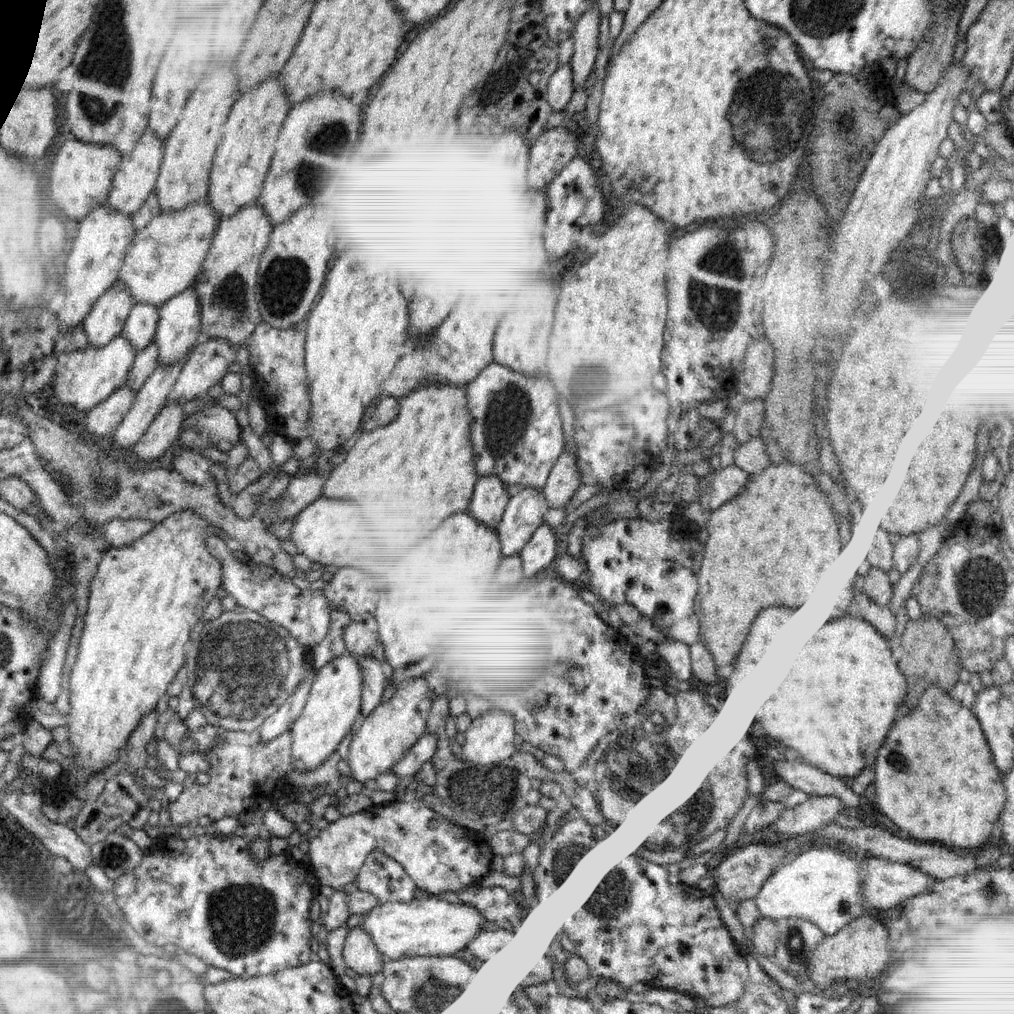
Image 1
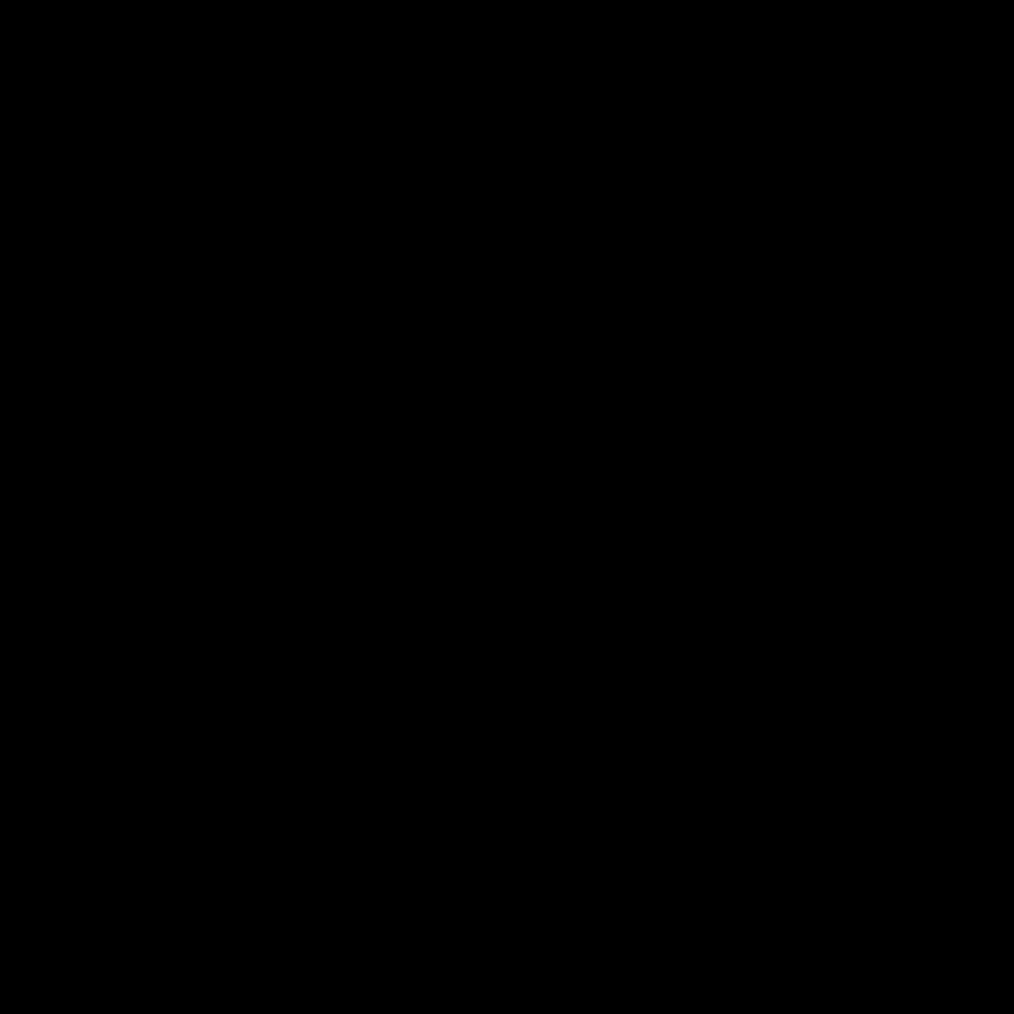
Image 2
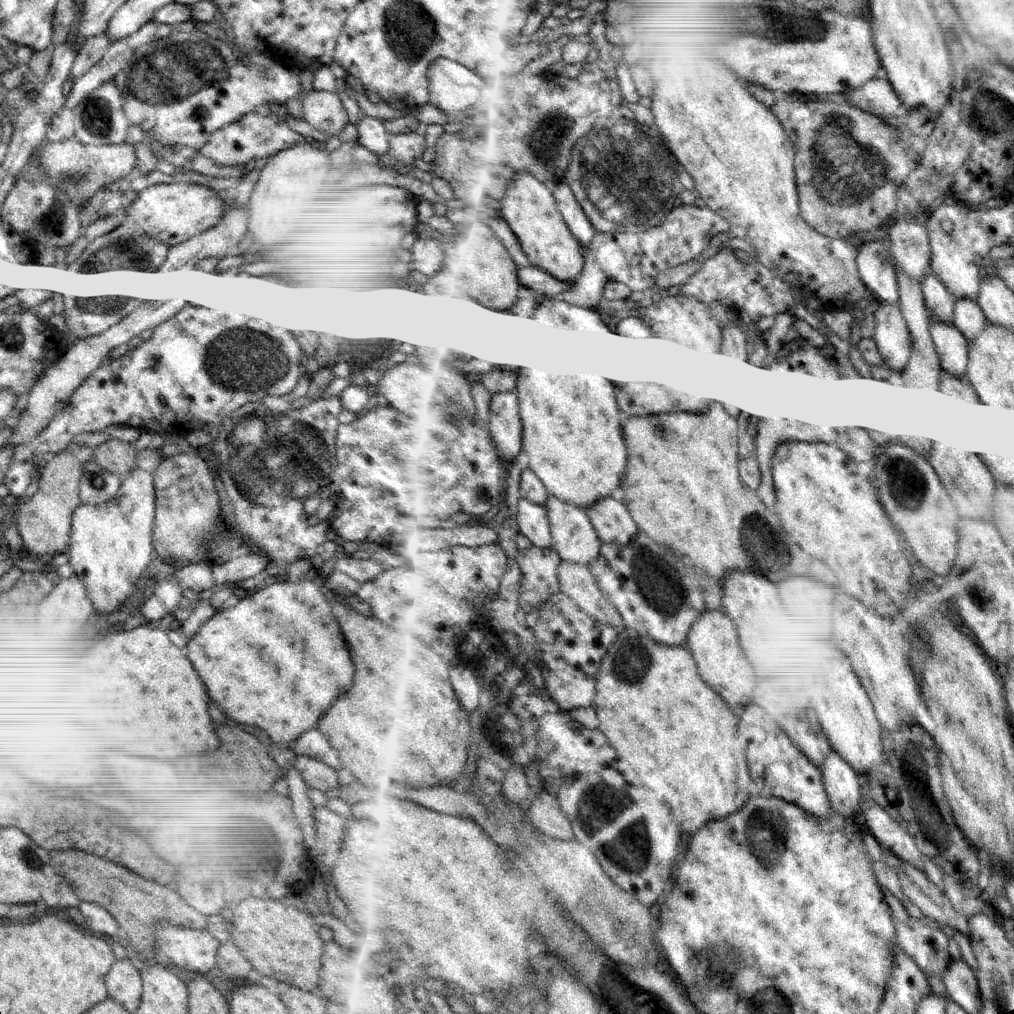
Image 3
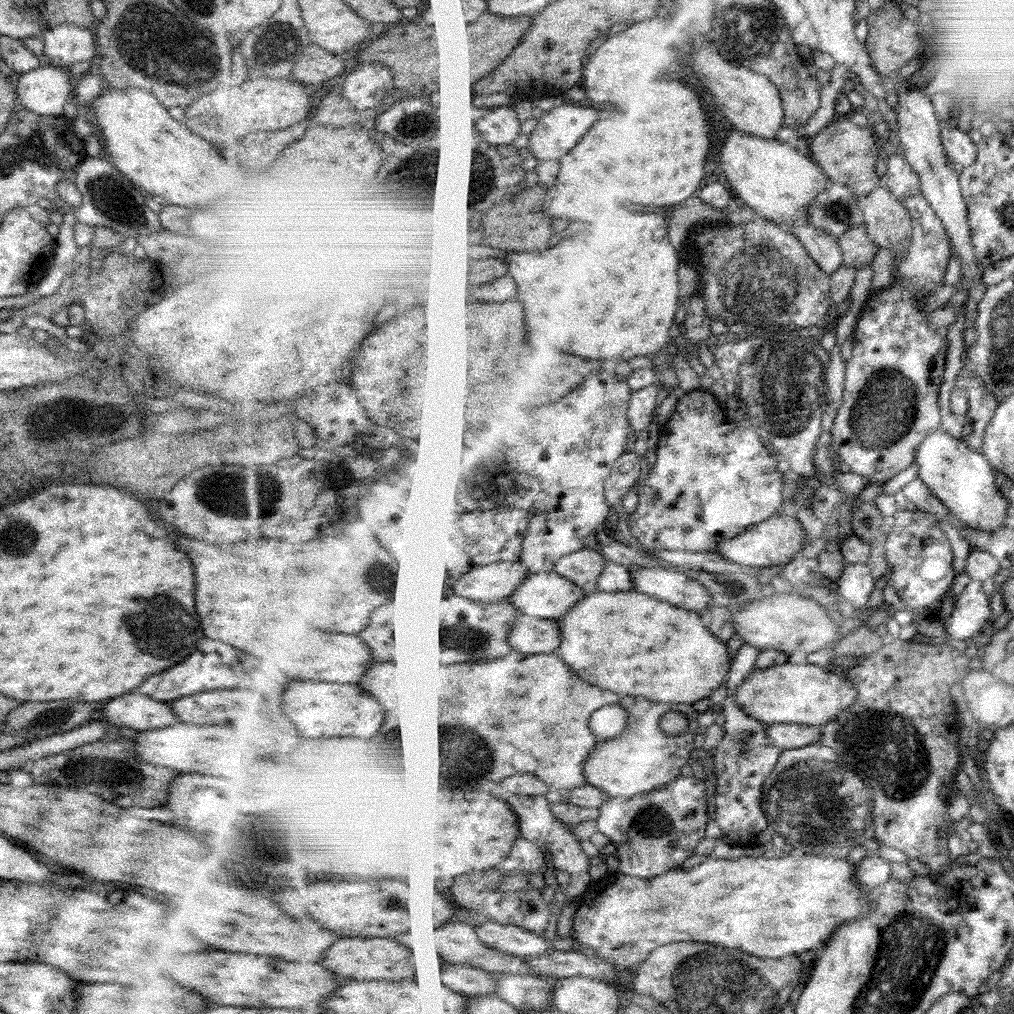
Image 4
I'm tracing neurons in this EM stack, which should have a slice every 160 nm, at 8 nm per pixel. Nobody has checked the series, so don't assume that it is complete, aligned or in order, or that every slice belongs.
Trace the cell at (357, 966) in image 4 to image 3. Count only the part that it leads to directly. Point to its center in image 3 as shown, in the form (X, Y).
(969, 483)

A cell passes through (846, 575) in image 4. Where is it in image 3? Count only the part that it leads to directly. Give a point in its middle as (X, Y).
(426, 255)

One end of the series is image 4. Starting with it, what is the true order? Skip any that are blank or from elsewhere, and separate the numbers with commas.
4, 3, 1

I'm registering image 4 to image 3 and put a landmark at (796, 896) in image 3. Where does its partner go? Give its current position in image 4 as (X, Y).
(100, 618)

